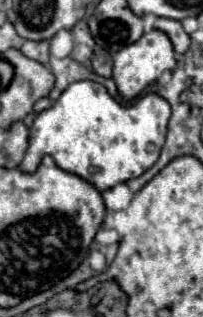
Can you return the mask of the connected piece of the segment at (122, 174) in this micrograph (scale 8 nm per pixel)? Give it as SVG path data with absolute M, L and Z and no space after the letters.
M73 82L51 108L39 112L35 118L29 148L19 168L23 172L35 172L41 158L49 154L61 170L81 176L103 192L119 182L141 176L157 162L165 142L169 116L169 102L155 92L137 98L135 104L123 106L99 82Z

